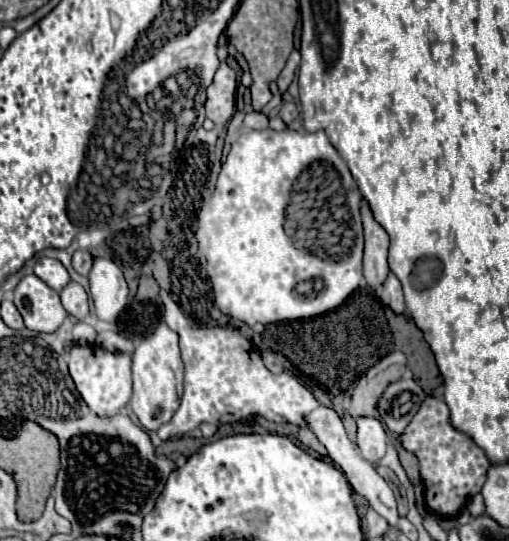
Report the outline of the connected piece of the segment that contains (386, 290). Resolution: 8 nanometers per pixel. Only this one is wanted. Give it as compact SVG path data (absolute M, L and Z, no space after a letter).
M389 273L389 277L383 283L383 291L381 291L381 301L391 307L395 313L405 313L405 301L403 301L403 291L401 291L401 283L399 279Z

